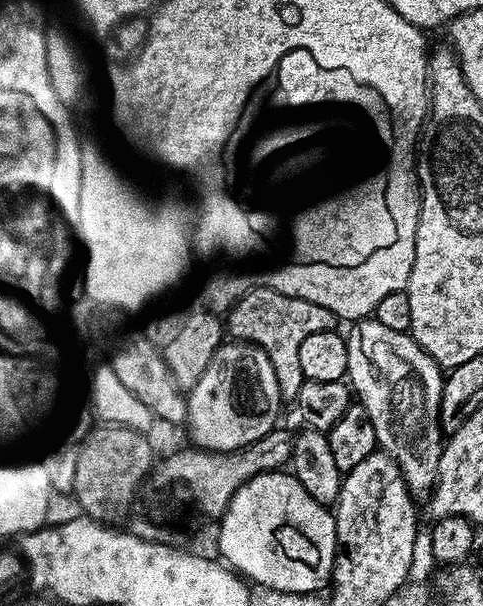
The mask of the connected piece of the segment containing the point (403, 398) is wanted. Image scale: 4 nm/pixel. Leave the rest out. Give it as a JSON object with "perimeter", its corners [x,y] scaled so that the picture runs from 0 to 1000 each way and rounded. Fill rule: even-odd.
{"perimeter":[[[747,528],[737,533],[739,546],[723,568],[720,635],[735,652],[737,662],[756,672],[768,700],[776,706],[776,719],[787,741],[810,751],[834,779],[834,792],[843,799],[857,823],[880,825],[894,817],[905,804],[909,785],[909,759],[917,741],[917,711],[913,706],[913,655],[921,639],[923,619],[915,606],[872,569],[859,563],[853,551],[816,548],[776,528]]]}

